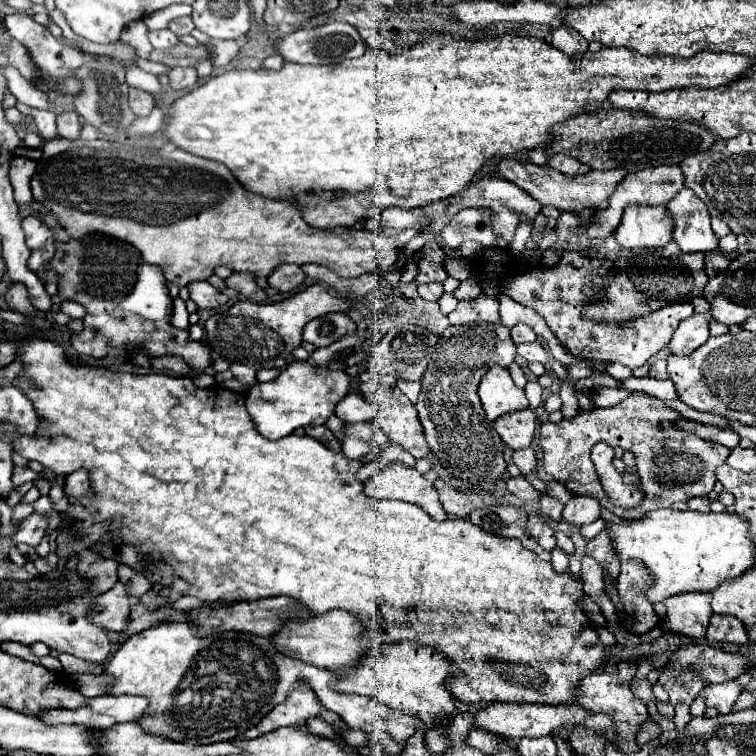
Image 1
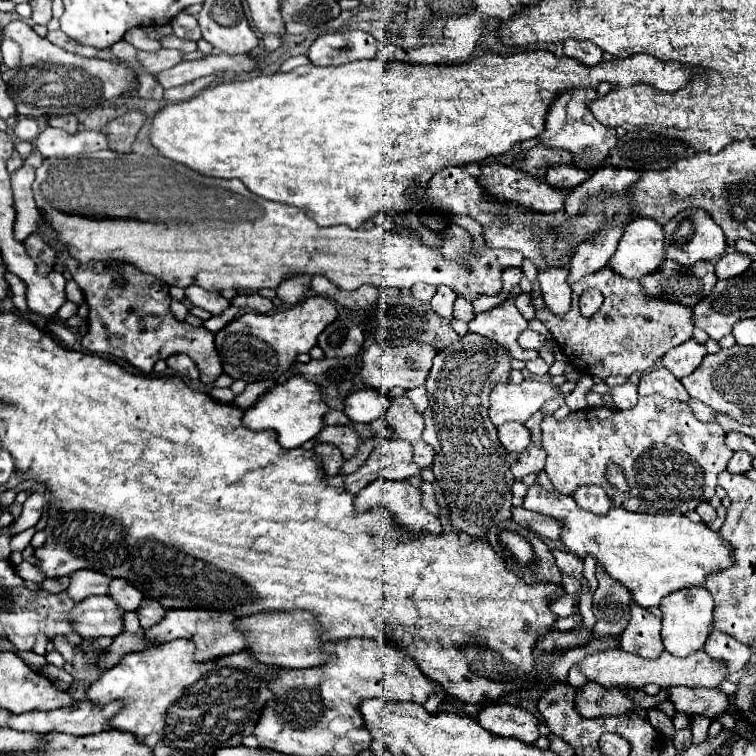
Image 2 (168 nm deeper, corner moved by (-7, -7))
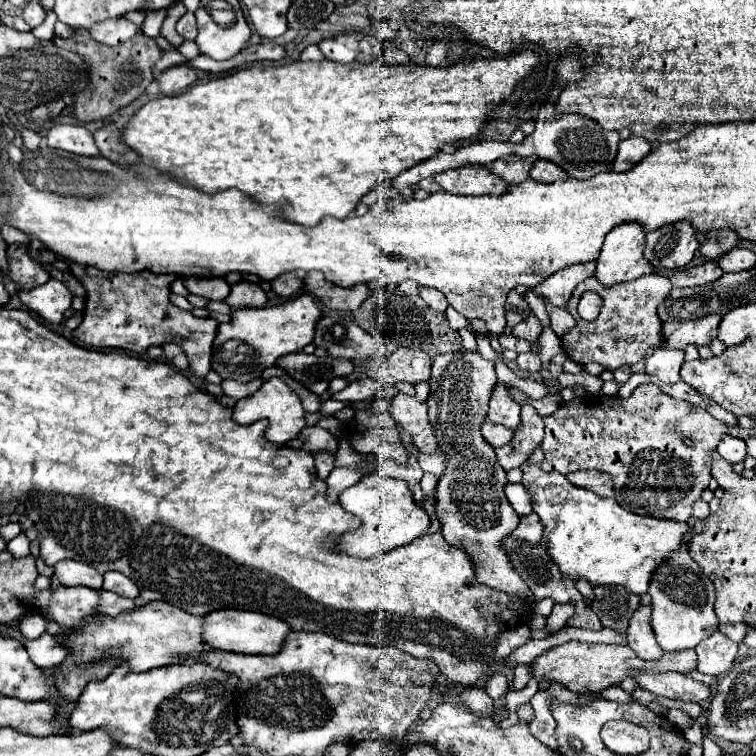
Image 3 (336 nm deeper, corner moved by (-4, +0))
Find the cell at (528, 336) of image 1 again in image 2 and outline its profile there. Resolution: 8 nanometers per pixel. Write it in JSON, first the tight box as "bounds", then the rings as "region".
{"bounds":[518,329,546,351],"region":[[[532,329],[522,331],[522,333],[520,333],[520,339],[518,339],[518,343],[520,343],[522,349],[536,349],[536,351],[542,349],[544,341],[546,341],[546,339],[544,339],[540,333],[532,331]]]}

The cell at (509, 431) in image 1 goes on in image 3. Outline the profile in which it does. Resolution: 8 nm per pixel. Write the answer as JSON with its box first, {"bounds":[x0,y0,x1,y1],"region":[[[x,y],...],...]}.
{"bounds":[481,420,513,448],"region":[[[485,420],[481,424],[481,434],[485,436],[485,440],[493,446],[493,448],[499,448],[503,444],[507,444],[511,438],[513,438],[513,430],[505,428],[505,426],[499,426],[499,424],[493,424],[491,420]]]}

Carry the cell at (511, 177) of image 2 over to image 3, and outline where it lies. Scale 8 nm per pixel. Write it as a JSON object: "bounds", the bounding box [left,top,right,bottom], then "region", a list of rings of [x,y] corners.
{"bounds":[433,166,507,196],"region":[[[463,166],[463,168],[447,170],[433,176],[433,180],[445,192],[461,194],[461,196],[481,196],[481,194],[501,196],[507,190],[505,180],[493,176],[485,166]]]}

